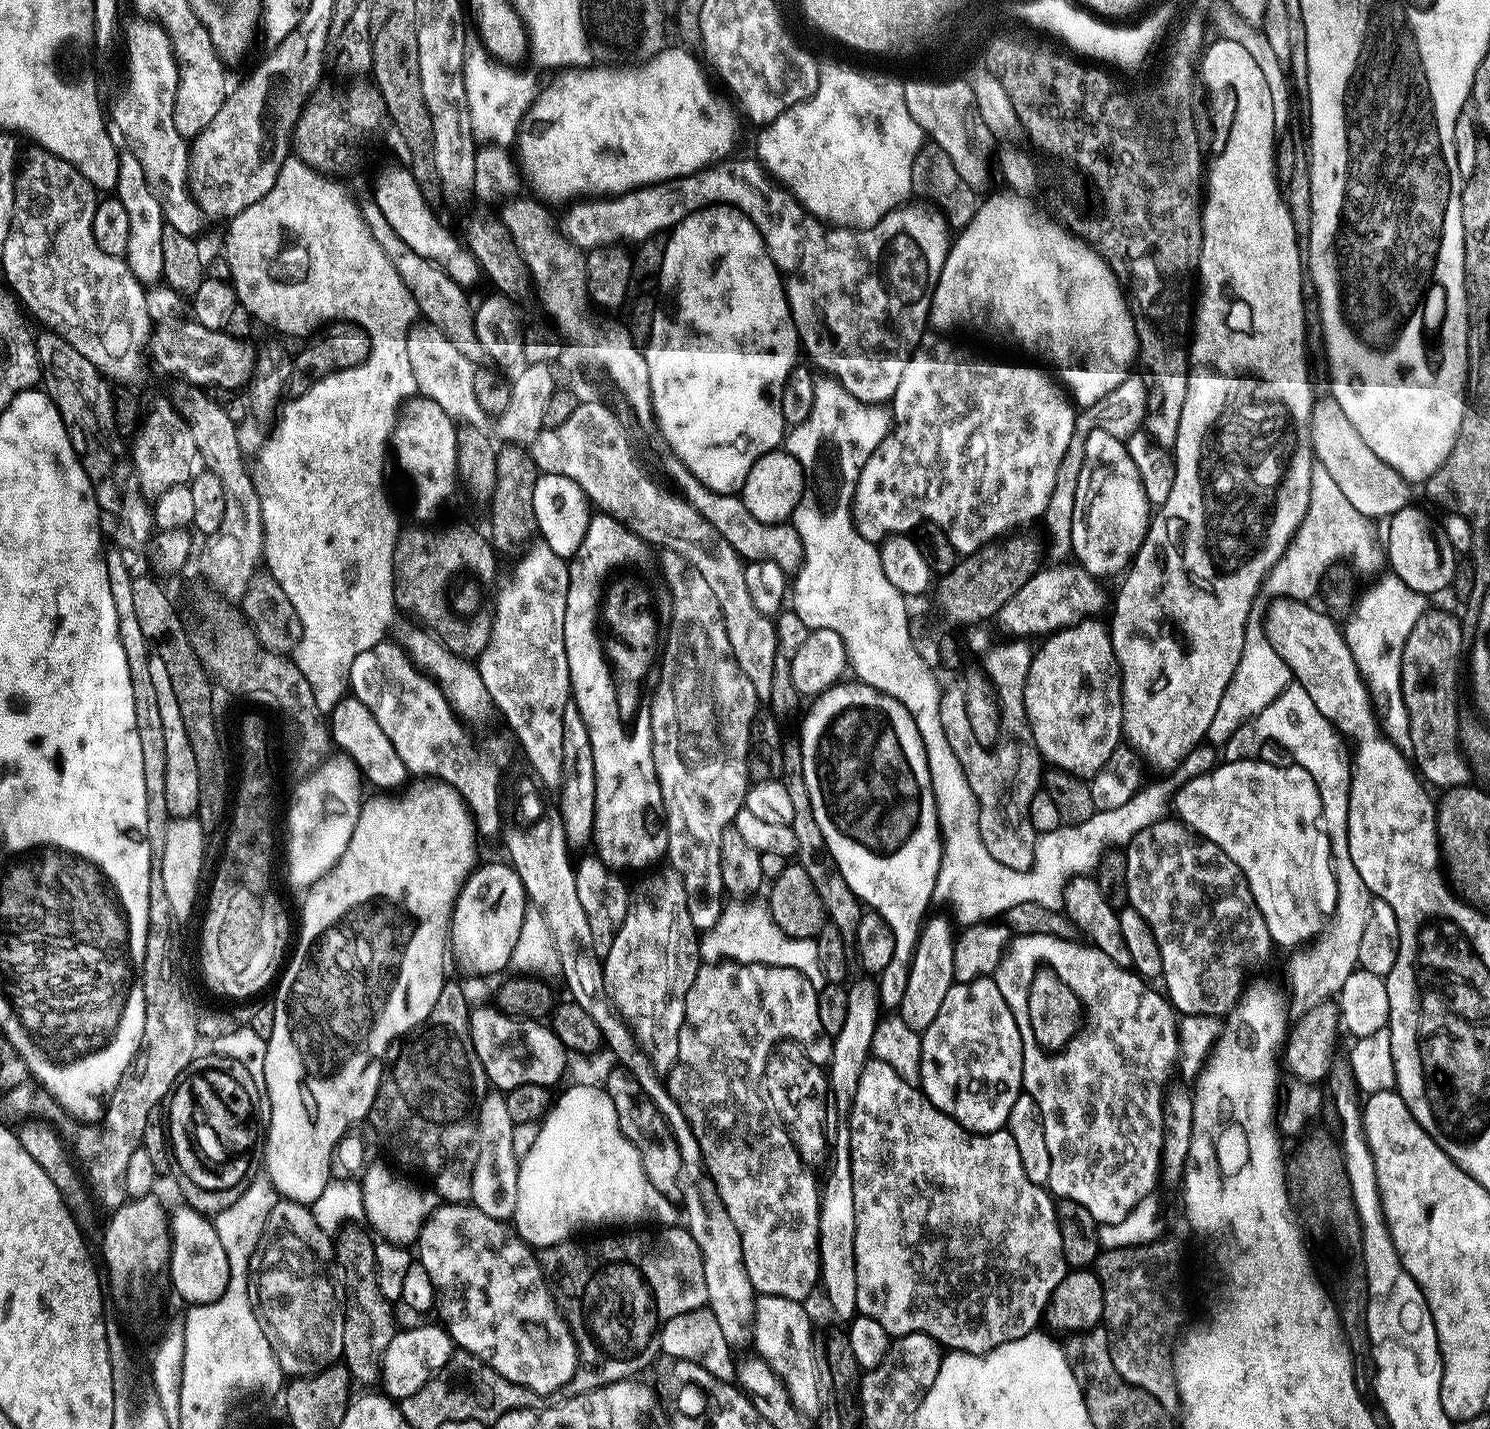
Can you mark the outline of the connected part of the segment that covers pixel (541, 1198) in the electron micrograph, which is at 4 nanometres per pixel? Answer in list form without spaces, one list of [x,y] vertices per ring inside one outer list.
[[[576,1084],[573,1088],[568,1088],[560,1097],[555,1097],[554,1103],[549,1107],[546,1115],[539,1121],[536,1137],[532,1143],[532,1149],[525,1156],[519,1157],[520,1170],[518,1172],[518,1202],[516,1203],[516,1215],[514,1217],[514,1231],[525,1244],[533,1249],[539,1250],[549,1248],[555,1244],[563,1244],[571,1241],[575,1232],[584,1232],[587,1228],[612,1228],[608,1230],[616,1230],[619,1224],[640,1224],[643,1220],[657,1220],[660,1226],[672,1226],[677,1223],[676,1208],[671,1199],[656,1189],[654,1182],[650,1182],[650,1178],[646,1178],[646,1170],[640,1161],[638,1150],[634,1150],[634,1146],[622,1134],[622,1130],[618,1126],[618,1118],[614,1110],[614,1102],[609,1098],[603,1087],[592,1084]]]

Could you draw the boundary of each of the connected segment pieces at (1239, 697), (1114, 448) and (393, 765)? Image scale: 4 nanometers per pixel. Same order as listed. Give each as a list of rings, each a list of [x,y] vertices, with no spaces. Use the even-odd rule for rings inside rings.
[[[1250,622],[1244,635],[1242,658],[1235,668],[1234,676],[1229,686],[1222,694],[1218,704],[1218,711],[1207,731],[1206,738],[1211,744],[1229,743],[1237,728],[1252,717],[1258,715],[1268,704],[1285,690],[1293,681],[1292,671],[1286,666],[1278,652],[1273,648],[1267,638],[1267,631]]]
[[[1097,428],[1091,429],[1087,434],[1088,441],[1085,442],[1084,448],[1088,452],[1093,451],[1093,458],[1100,463],[1100,472],[1084,470],[1077,477],[1071,555],[1075,559],[1080,559],[1076,559],[1079,567],[1084,568],[1089,575],[1102,578],[1114,572],[1123,573],[1131,565],[1133,556],[1144,540],[1144,533],[1148,530],[1150,503],[1144,495],[1135,466],[1131,462],[1126,463],[1125,441],[1106,434],[1106,430]],[[1112,500],[1120,504],[1120,513],[1117,516],[1108,513],[1112,508]]]
[[[351,694],[345,696],[345,700],[337,699],[335,701],[337,704],[332,708],[330,740],[333,740],[340,747],[337,749],[343,755],[354,761],[360,770],[361,777],[367,783],[369,780],[376,788],[398,787],[403,782],[404,776],[406,777],[404,763],[398,758],[391,741],[386,738],[386,734],[382,734],[382,728],[378,726],[374,714],[370,714],[366,710],[366,706],[362,706],[362,702],[358,702],[355,696]]]

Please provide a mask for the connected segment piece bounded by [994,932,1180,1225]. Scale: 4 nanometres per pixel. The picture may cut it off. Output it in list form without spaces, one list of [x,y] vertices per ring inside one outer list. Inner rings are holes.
[[[1032,932],[1029,936],[1020,936],[1011,941],[1008,945],[1007,952],[1004,953],[1004,958],[1000,965],[996,968],[994,973],[994,979],[996,985],[998,986],[998,990],[1002,990],[1002,998],[1006,998],[1006,1006],[1010,1006],[1010,1010],[1014,1014],[1014,1022],[1018,1026],[1018,1034],[1022,1038],[1022,1078],[1024,1079],[1023,1091],[1030,1098],[1034,1098],[1034,1102],[1038,1106],[1038,1110],[1040,1111],[1040,1117],[1042,1118],[1042,1126],[1044,1127],[1044,1133],[1046,1134],[1046,1146],[1050,1149],[1050,1178],[1048,1179],[1048,1183],[1046,1185],[1047,1191],[1051,1193],[1053,1197],[1062,1199],[1062,1200],[1073,1200],[1074,1202],[1078,1202],[1078,1206],[1086,1206],[1086,1210],[1090,1210],[1090,1214],[1093,1218],[1096,1219],[1097,1225],[1102,1224],[1112,1224],[1112,1223],[1120,1223],[1130,1214],[1132,1210],[1140,1201],[1146,1198],[1147,1195],[1155,1193],[1158,1188],[1158,1181],[1161,1179],[1161,1160],[1163,1158],[1163,1106],[1164,1106],[1164,1097],[1166,1093],[1166,1089],[1169,1087],[1170,1082],[1168,1079],[1171,1078],[1172,1072],[1174,1076],[1174,1069],[1177,1067],[1179,1058],[1180,1058],[1180,1033],[1178,1031],[1178,1016],[1174,1011],[1171,1004],[1168,1003],[1167,999],[1159,991],[1155,992],[1154,989],[1148,988],[1150,986],[1149,981],[1144,977],[1137,975],[1132,968],[1123,968],[1122,966],[1118,966],[1114,963],[1110,958],[1106,958],[1106,954],[1102,954],[1102,950],[1098,950],[1097,948],[1093,948],[1091,943],[1083,942],[1084,944],[1075,944],[1074,941],[1066,938],[1062,938],[1060,936],[1047,936],[1044,932]],[[1050,950],[1066,950],[1066,956],[1070,954],[1070,978],[1072,978],[1072,984],[1076,984],[1076,1004],[1078,1004],[1078,1020],[1076,1020],[1076,1024],[1074,1024],[1074,1032],[1060,1044],[1060,1046],[1056,1046],[1056,1048],[1032,1048],[1030,1046],[1030,1030],[1028,1030],[1028,1022],[1026,1022],[1026,1016],[1024,1016],[1024,1006],[1022,1006],[1022,1000],[1026,998],[1026,992],[1022,990],[1022,988],[1004,988],[1004,982],[1016,982],[1016,980],[1028,980],[1030,978],[1030,972],[1032,972],[1032,966],[1034,966],[1034,962],[1040,958],[1040,956],[1050,956]],[[1032,1050],[1038,1050],[1040,1052],[1040,1060],[1034,1060],[1036,1056],[1032,1056],[1034,1052]]]

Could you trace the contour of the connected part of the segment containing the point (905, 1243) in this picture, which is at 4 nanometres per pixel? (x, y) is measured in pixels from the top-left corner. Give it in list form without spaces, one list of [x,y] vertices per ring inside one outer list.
[[[869,1058],[865,1062],[865,1068],[862,1070],[861,1078],[858,1080],[857,1092],[853,1096],[851,1112],[848,1114],[848,1123],[846,1127],[847,1141],[849,1146],[849,1166],[851,1168],[851,1177],[853,1184],[853,1204],[854,1204],[854,1238],[853,1238],[853,1258],[856,1260],[857,1274],[857,1313],[861,1316],[869,1316],[874,1318],[874,1322],[878,1322],[878,1326],[882,1326],[882,1330],[888,1332],[889,1337],[899,1338],[901,1336],[909,1336],[915,1332],[921,1332],[935,1340],[937,1344],[945,1349],[954,1352],[968,1352],[972,1356],[984,1356],[990,1350],[994,1350],[998,1346],[1002,1346],[1002,1342],[1010,1342],[1014,1338],[1022,1338],[1026,1334],[1037,1331],[1039,1322],[1045,1315],[1048,1307],[1048,1299],[1054,1294],[1054,1290],[1058,1286],[1058,1282],[1062,1282],[1062,1278],[1069,1272],[1068,1263],[1064,1261],[1062,1254],[1062,1238],[1058,1234],[1058,1222],[1056,1221],[1056,1205],[1053,1197],[1041,1185],[1030,1182],[1030,1178],[1026,1178],[1026,1170],[1022,1170],[1022,1160],[1018,1158],[1018,1148],[1014,1146],[1014,1138],[1007,1132],[1001,1130],[998,1132],[970,1132],[957,1122],[954,1118],[950,1118],[942,1110],[938,1110],[927,1096],[915,1084],[907,1084],[902,1082],[902,1078],[894,1070],[890,1070],[890,1066],[886,1066],[886,1062]]]

